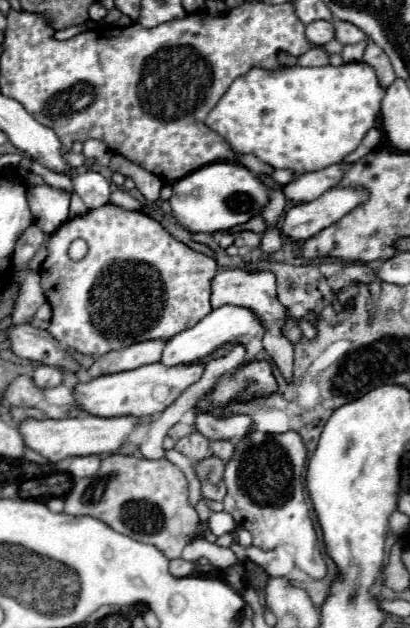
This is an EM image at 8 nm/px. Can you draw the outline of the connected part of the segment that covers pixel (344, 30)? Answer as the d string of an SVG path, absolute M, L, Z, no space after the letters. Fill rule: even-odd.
M335 20L335 30L337 30L337 40L341 44L359 44L359 42L369 42L367 34L361 32L355 24L351 22L343 22L343 20Z

